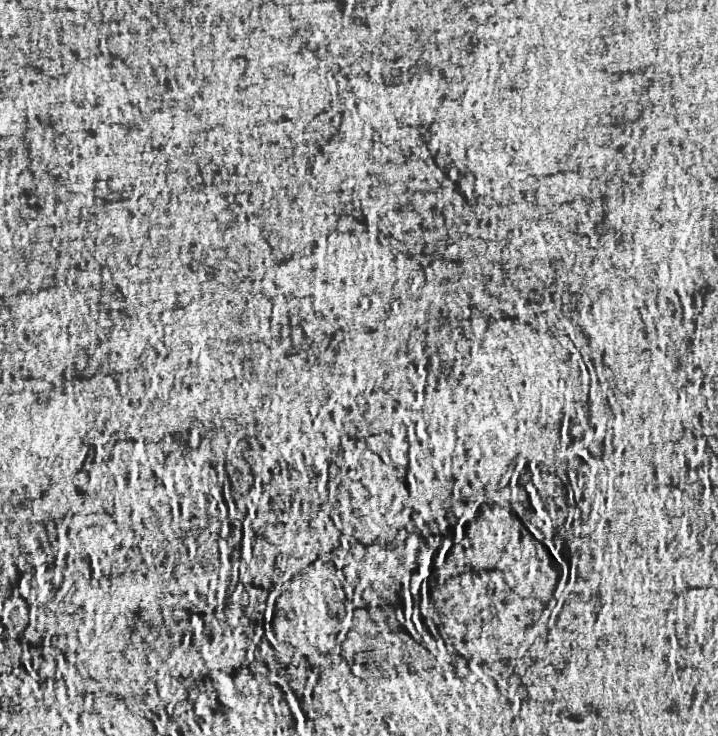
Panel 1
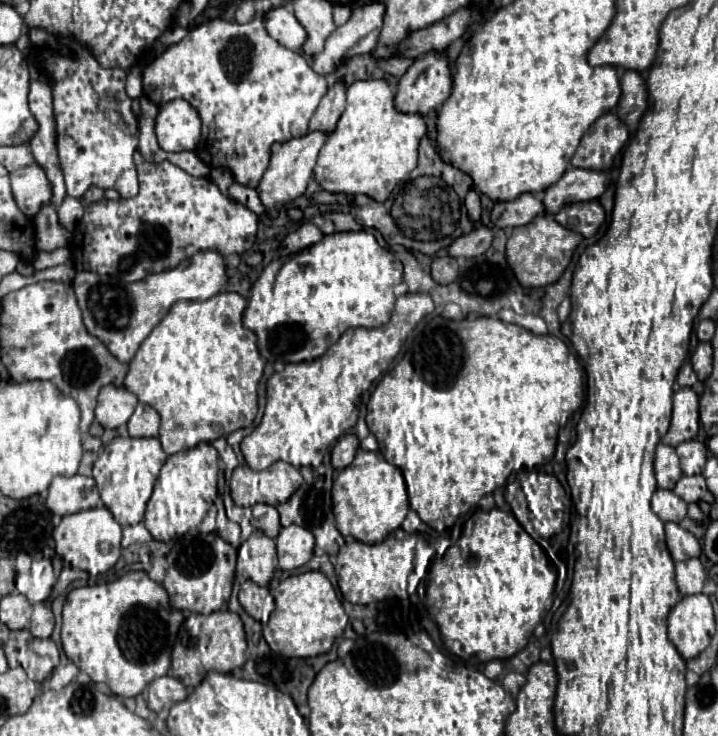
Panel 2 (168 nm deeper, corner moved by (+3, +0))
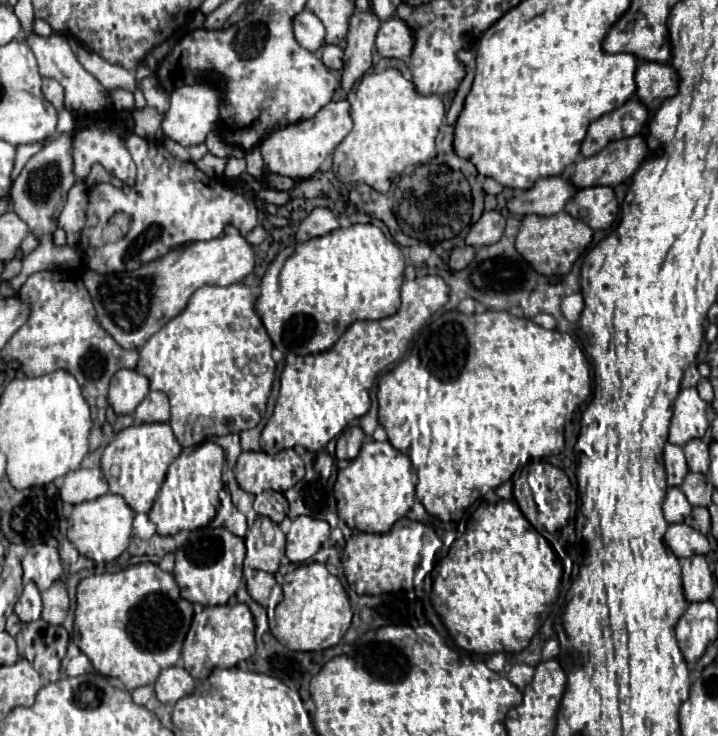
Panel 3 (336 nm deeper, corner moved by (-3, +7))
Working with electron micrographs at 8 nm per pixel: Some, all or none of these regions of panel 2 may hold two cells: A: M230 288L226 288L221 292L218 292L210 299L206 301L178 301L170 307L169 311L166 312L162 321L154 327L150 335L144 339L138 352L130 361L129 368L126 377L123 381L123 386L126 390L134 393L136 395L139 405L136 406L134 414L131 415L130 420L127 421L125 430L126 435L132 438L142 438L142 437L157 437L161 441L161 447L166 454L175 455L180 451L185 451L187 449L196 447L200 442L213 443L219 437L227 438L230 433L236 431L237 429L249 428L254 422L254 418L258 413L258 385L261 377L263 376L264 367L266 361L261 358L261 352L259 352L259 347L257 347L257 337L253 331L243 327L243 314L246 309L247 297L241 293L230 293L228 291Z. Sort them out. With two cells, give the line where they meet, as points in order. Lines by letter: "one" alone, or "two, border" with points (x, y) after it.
A: two, border (139, 403), (149, 404), (159, 416), (159, 437)

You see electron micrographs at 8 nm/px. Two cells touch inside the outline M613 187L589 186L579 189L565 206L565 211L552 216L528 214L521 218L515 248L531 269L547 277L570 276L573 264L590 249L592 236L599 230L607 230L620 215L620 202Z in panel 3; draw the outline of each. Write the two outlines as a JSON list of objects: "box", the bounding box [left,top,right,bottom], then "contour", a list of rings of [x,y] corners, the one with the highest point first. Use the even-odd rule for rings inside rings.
[{"box":[565,186,620,231],"contour":[[[589,186],[579,189],[565,206],[565,212],[587,224],[592,231],[607,230],[620,215],[620,202],[613,187]]]},{"box":[515,211,594,279],"contour":[[[565,211],[552,216],[528,214],[521,218],[515,248],[538,274],[562,279],[562,274],[570,276],[573,264],[590,249],[594,232],[587,224]]]}]

